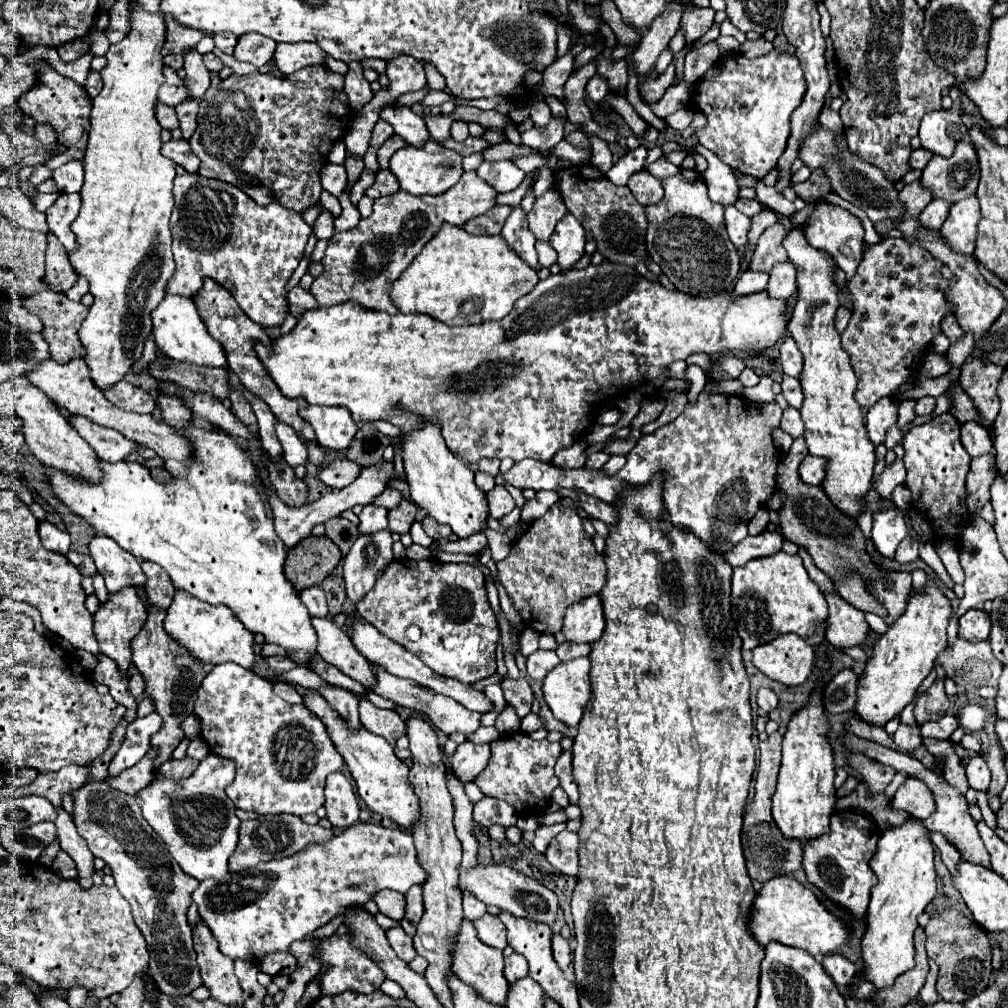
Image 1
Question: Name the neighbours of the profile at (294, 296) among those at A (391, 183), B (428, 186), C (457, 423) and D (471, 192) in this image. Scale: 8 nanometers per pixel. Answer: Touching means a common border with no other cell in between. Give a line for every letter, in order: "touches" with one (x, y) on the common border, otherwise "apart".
A: apart
B: apart
C: touches (306, 311)
D: touches (314, 297)

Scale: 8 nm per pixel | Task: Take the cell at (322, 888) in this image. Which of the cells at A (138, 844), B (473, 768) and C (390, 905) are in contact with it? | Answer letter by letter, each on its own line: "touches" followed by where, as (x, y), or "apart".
A: touches (193, 890)
B: apart
C: touches (389, 889)

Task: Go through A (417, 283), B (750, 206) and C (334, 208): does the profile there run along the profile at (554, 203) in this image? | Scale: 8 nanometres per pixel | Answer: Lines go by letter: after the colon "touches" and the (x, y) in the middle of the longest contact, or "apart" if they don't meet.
A: apart
B: apart
C: apart

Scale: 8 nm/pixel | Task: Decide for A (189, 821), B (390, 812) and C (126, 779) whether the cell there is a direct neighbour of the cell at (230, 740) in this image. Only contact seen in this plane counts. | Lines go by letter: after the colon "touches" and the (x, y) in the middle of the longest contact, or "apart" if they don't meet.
A: touches (232, 777)
B: touches (324, 728)
C: apart

